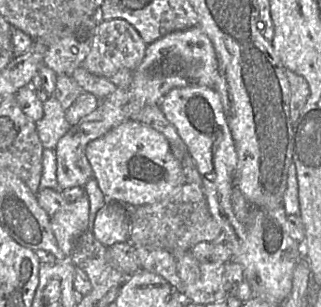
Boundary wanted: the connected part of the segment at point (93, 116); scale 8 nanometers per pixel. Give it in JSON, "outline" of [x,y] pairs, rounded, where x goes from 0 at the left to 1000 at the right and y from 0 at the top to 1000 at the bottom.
{"outline":[[[611,81],[576,98],[539,101],[458,147],[452,182],[411,231],[411,264],[396,290],[364,290],[315,322],[302,352],[218,414],[171,482],[174,583],[181,619],[262,609],[290,577],[268,511],[277,463],[321,443],[455,345],[495,339],[539,287],[642,280],[664,287],[679,254],[679,199],[660,137]]]}

